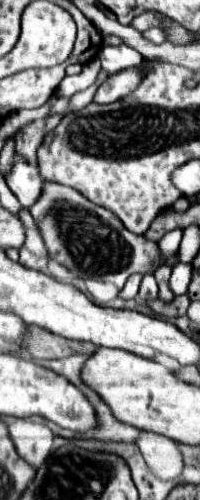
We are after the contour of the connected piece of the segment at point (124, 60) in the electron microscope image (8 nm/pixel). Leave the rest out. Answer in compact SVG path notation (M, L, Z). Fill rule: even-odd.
M121 44L121 46L101 46L99 60L103 64L103 70L107 70L109 74L115 74L123 68L143 62L143 56L137 50L133 50L131 46Z

